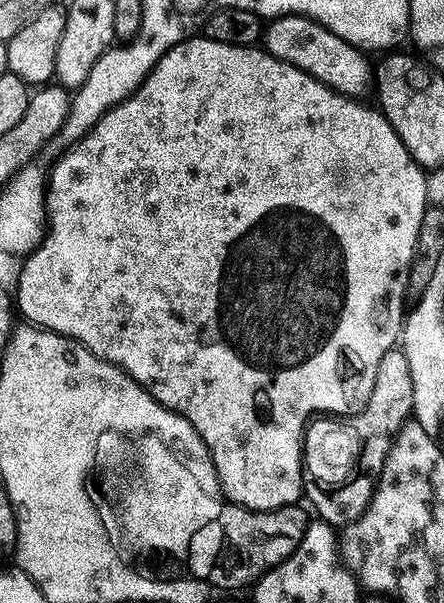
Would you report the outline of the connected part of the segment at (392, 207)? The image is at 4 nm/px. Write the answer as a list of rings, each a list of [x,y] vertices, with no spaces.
[[[188,37],[182,43],[169,48],[157,61],[157,65],[145,77],[145,81],[125,101],[116,107],[110,107],[97,125],[93,125],[90,132],[83,136],[77,143],[72,143],[67,151],[55,163],[55,168],[50,168],[45,188],[45,208],[47,220],[45,234],[39,246],[22,260],[23,268],[19,271],[19,299],[17,295],[17,311],[23,315],[28,324],[55,331],[70,339],[76,339],[82,347],[88,347],[92,355],[104,359],[114,367],[119,367],[134,383],[144,387],[152,397],[163,407],[175,411],[197,429],[197,433],[205,441],[219,478],[219,490],[226,498],[239,507],[247,507],[250,511],[276,511],[278,507],[289,507],[300,502],[303,495],[303,433],[309,420],[316,413],[326,413],[331,417],[350,417],[365,409],[369,397],[377,381],[377,369],[381,365],[381,357],[389,353],[400,342],[405,331],[405,311],[403,315],[403,302],[409,299],[407,282],[411,276],[411,263],[419,249],[419,234],[421,223],[427,212],[427,179],[424,168],[412,157],[409,149],[397,137],[393,125],[385,118],[383,112],[374,106],[366,107],[359,103],[358,98],[350,95],[340,95],[338,91],[327,87],[321,81],[309,77],[301,69],[289,65],[280,59],[274,59],[266,50],[255,45],[240,45],[237,43],[222,43],[206,37]]]

